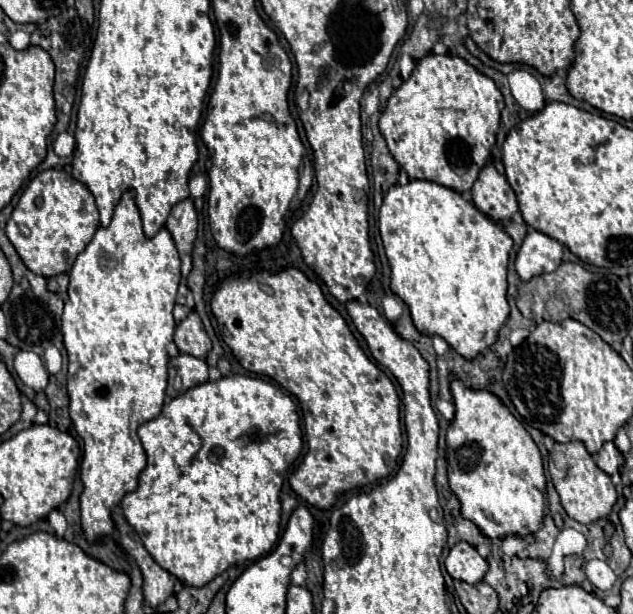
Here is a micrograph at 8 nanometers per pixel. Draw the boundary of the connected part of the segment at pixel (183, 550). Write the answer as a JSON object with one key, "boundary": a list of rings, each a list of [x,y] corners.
{"boundary":[[[225,376],[217,382],[189,388],[185,394],[167,402],[157,418],[139,426],[139,438],[147,452],[147,466],[139,476],[139,488],[123,498],[121,510],[155,562],[187,586],[205,586],[229,566],[269,554],[279,538],[279,498],[283,484],[279,486],[279,478],[259,478],[259,474],[247,474],[247,470],[243,470],[239,454],[227,450],[231,442],[239,442],[239,446],[251,442],[251,438],[243,434],[291,434],[295,442],[299,442],[299,436],[303,440],[293,400],[278,385],[260,378]]]}

